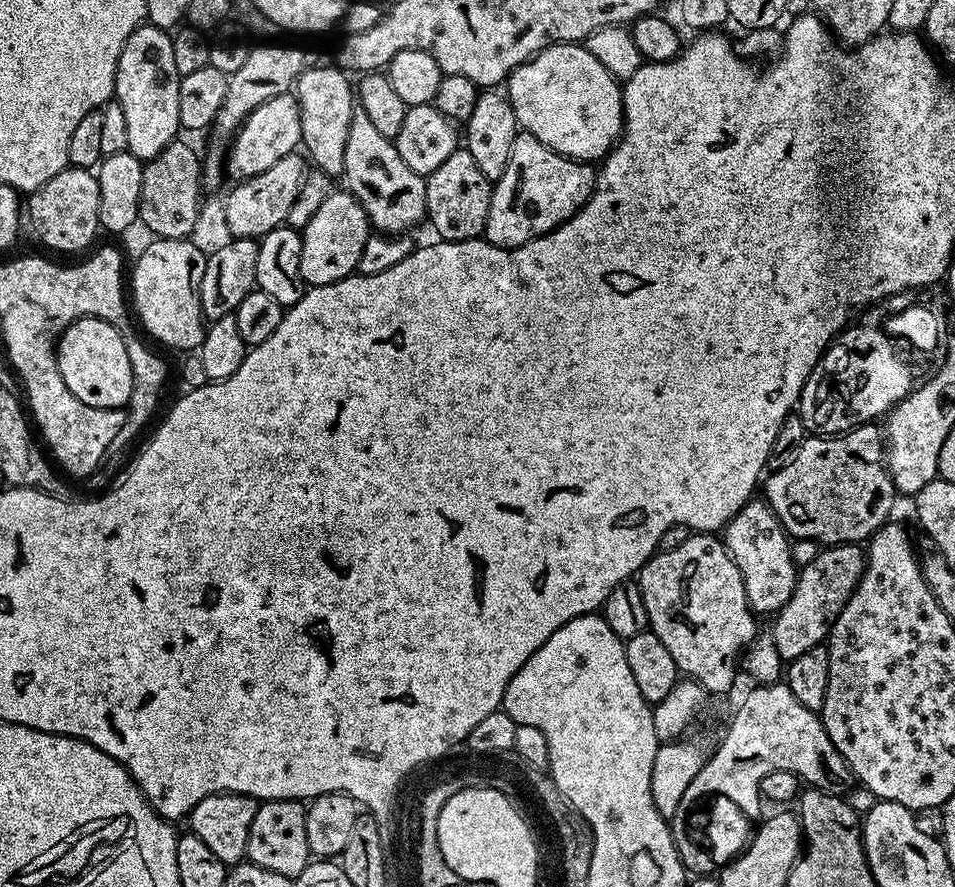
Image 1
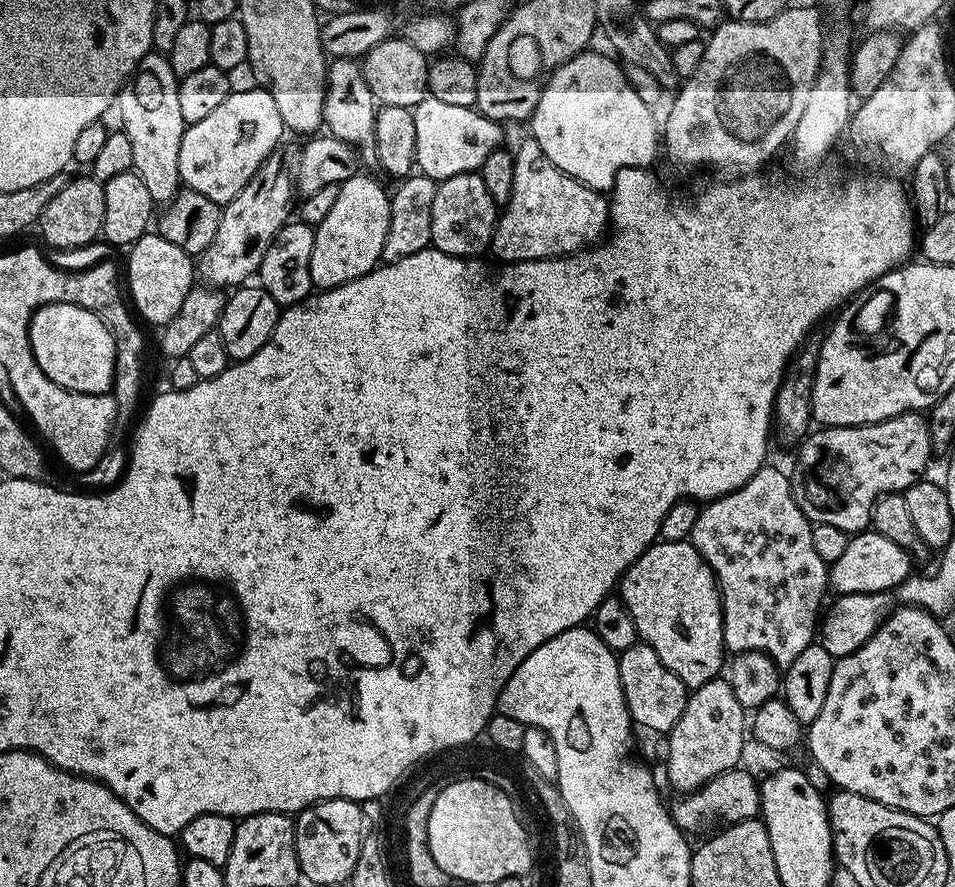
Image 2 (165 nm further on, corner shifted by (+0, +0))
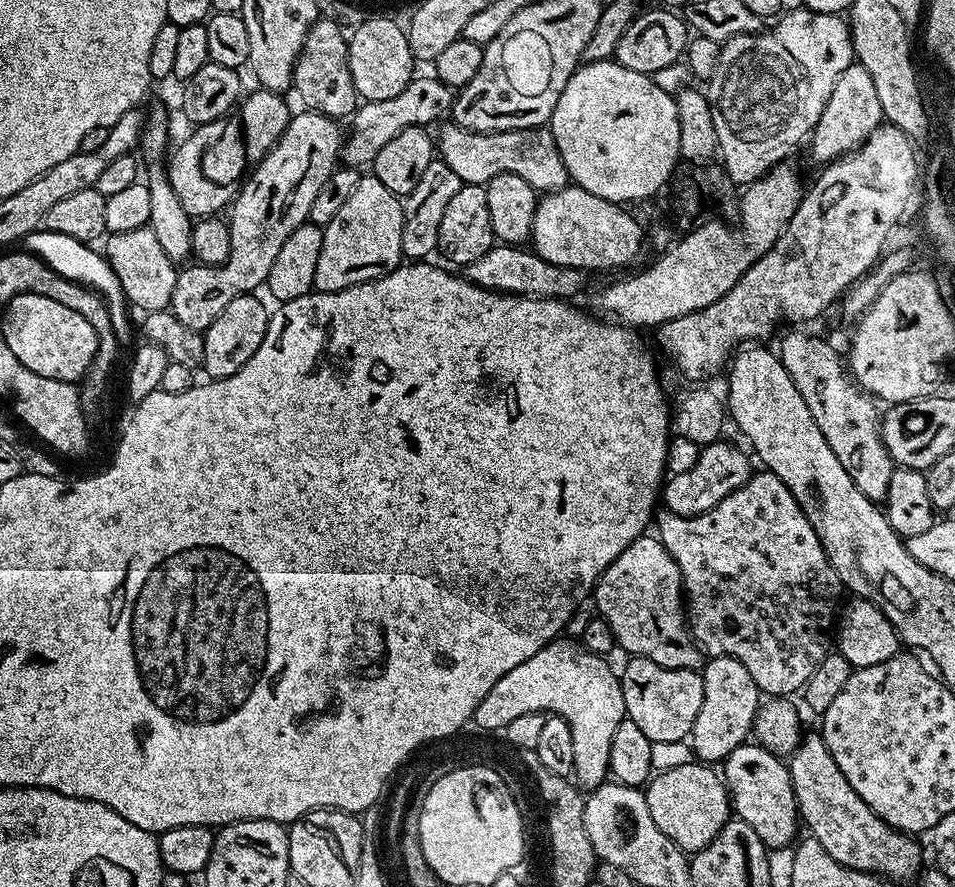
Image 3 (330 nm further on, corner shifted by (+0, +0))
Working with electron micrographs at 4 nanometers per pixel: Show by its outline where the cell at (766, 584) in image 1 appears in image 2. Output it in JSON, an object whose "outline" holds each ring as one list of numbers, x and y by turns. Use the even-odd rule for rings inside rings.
{"outline":[[771,466,760,468,738,490,734,490,725,496,720,496,716,500,707,501,700,508,698,522,694,522,690,543,696,547,698,554,702,554,702,558,716,576,716,585,720,587,720,603,724,606,723,640,727,651,734,654,746,651,760,651,775,661,778,667,785,668,802,654,806,646,817,639,818,621,821,619,822,605,825,603,824,591,829,591,830,585,828,583,829,565,826,563,826,560,824,564,823,558,820,557,820,552,816,549,816,536,812,531,814,531,812,521,806,518,806,514,802,514,802,510,794,498,791,479,787,475,783,476,778,469,771,468]]}

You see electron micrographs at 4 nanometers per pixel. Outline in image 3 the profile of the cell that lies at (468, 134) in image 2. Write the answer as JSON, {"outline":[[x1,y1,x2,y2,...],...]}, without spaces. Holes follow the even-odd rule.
{"outline":[[448,122,440,136,438,132,438,156,450,166,450,170,454,170,454,174,458,174,461,184,487,186,490,178,498,174,518,174,518,178,526,178,537,193,547,194,557,192,570,180,548,126,505,132,471,132,461,124]]}

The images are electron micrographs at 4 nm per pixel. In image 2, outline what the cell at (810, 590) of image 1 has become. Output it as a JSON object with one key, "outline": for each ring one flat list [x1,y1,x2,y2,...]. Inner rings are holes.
{"outline":[[871,530,857,532,852,540,836,556,836,561,831,561,828,570,828,583,839,595,870,594,871,592,892,592,899,584,913,575,913,557,902,546,890,542,882,534]]}

